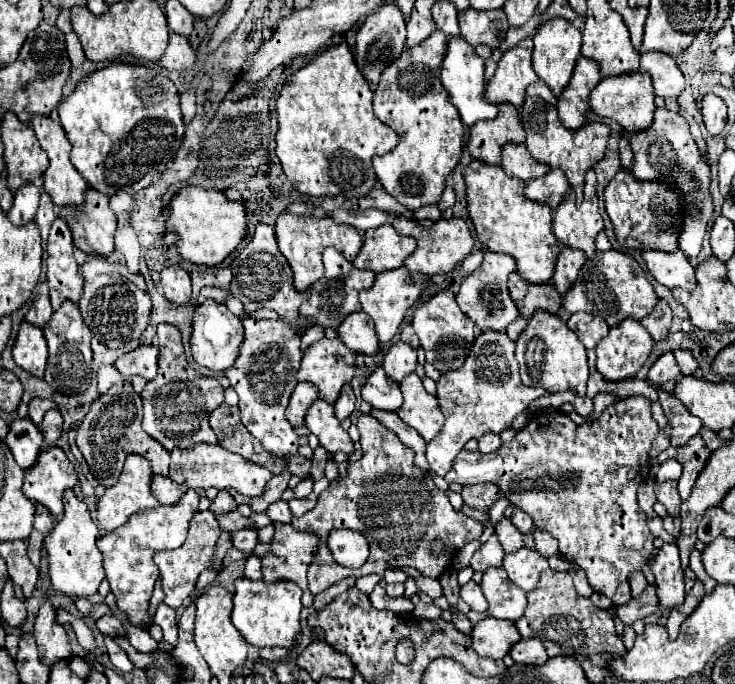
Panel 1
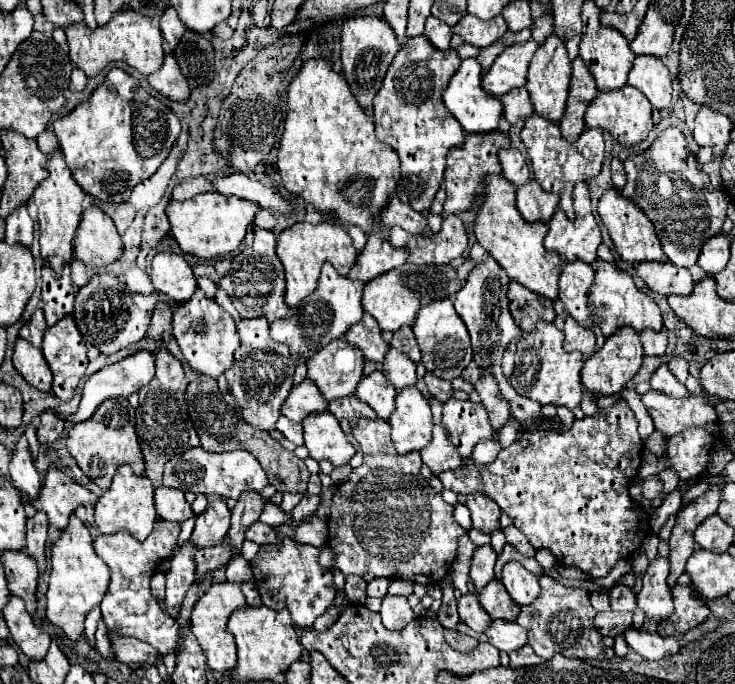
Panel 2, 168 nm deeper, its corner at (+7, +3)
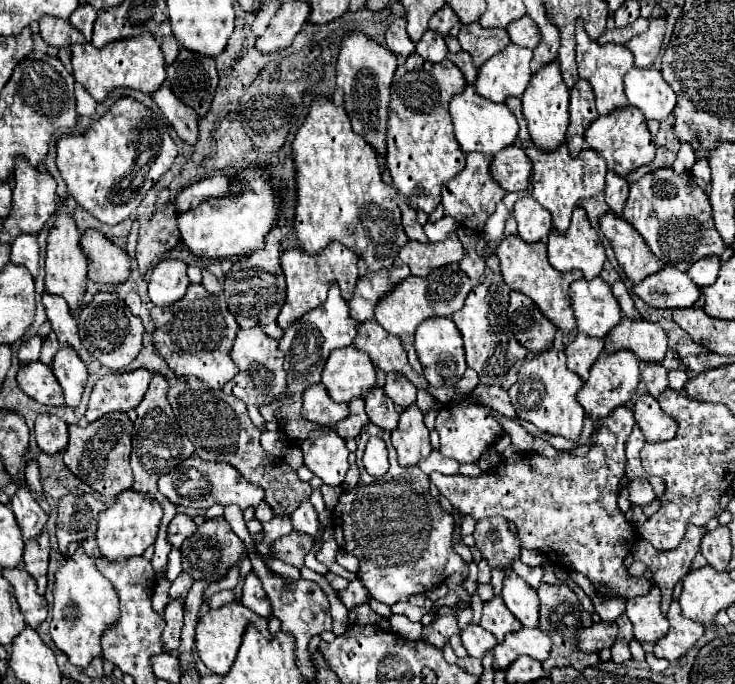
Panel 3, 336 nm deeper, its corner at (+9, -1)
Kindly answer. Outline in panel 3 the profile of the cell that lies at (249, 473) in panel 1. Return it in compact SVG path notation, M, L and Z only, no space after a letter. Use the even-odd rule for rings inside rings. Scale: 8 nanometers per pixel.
M189 457L185 459L177 469L173 469L171 473L163 475L159 479L159 491L175 505L183 505L183 507L193 507L193 509L209 509L215 503L217 505L239 505L241 511L245 511L247 507L257 507L265 493L247 483L235 467L231 467L229 463L215 463L215 461L203 461L199 457Z

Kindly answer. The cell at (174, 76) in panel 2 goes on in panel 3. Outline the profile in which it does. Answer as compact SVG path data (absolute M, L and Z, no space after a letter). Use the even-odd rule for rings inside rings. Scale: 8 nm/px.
M165 85L159 91L155 91L151 97L157 103L157 107L161 109L161 113L165 115L167 123L179 135L179 139L185 141L185 143L189 143L189 145L195 145L197 139L199 139L199 131L197 131L199 117L195 115L195 111L191 107L183 105L173 95L173 91L169 87L165 87Z

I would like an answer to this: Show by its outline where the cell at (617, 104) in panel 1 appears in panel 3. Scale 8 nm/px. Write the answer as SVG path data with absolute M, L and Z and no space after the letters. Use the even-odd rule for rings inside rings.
M625 107L613 111L613 115L593 121L591 127L585 131L585 141L607 161L609 171L615 171L621 177L633 173L643 165L649 165L655 159L655 143L651 133L647 131L647 121L635 107Z

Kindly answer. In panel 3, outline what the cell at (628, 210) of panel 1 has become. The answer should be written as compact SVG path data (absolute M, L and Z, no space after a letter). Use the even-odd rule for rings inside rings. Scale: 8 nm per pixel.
M605 213L599 221L599 229L611 241L617 263L631 281L639 283L647 275L653 275L665 267L665 263L649 251L643 237L623 217Z

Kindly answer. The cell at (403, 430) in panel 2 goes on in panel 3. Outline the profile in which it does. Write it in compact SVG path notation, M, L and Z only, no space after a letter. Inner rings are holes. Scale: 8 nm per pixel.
M411 405L401 413L399 425L391 433L391 443L397 451L401 467L417 465L431 453L429 429L425 427L423 413L417 405Z

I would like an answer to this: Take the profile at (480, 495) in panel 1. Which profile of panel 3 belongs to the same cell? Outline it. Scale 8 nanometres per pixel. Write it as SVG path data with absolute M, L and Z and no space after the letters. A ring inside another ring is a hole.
M487 517L479 521L473 537L477 541L477 549L491 569L509 571L513 561L521 555L519 537L509 531L507 519Z

